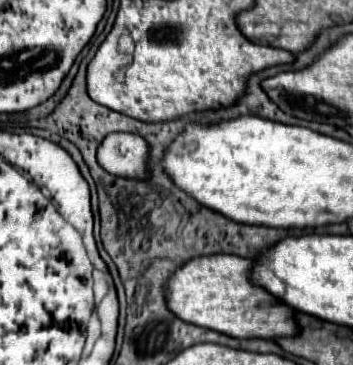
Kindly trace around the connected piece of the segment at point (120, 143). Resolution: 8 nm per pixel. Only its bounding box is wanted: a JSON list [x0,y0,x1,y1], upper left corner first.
[98,134,148,178]

